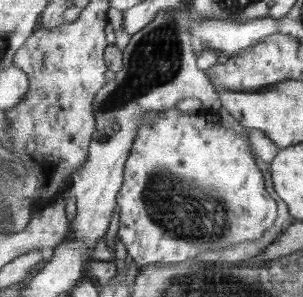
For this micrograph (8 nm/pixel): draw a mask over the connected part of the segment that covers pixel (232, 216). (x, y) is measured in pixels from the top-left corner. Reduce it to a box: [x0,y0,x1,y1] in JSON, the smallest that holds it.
[118,108,279,267]

